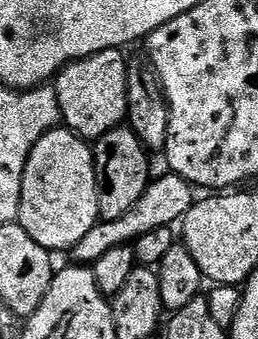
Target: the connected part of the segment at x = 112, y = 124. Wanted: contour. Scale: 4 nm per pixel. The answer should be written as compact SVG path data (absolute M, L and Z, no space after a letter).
M122 49L97 52L88 58L70 62L53 79L66 129L84 140L96 140L124 125L127 116L128 55Z

